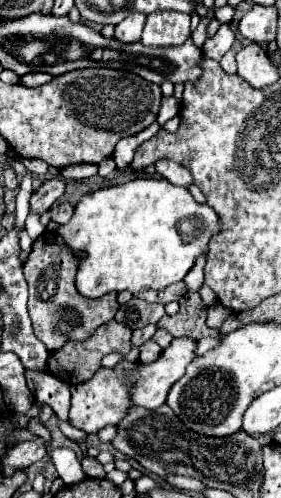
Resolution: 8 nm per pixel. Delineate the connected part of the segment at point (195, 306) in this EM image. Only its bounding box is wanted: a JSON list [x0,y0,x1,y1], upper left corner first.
[135,283,221,339]

